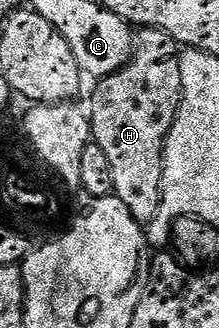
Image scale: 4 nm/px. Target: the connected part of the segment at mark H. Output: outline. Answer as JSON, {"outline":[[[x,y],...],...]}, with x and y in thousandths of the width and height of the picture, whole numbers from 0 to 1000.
{"outline":[[[662,82],[626,91],[612,116],[612,171],[580,198],[548,216],[530,216],[511,229],[461,238],[443,250],[447,259],[429,271],[429,287],[411,296],[411,320],[402,317],[402,354],[411,360],[411,402],[420,409],[425,439],[457,448],[457,460],[475,460],[475,473],[493,473],[493,497],[511,497],[511,558],[521,561],[516,598],[548,607],[548,619],[566,619],[566,631],[584,631],[584,643],[603,643],[603,655],[658,692],[680,689],[685,677],[712,668],[712,655],[731,643],[731,619],[740,616],[740,524],[749,521],[749,460],[758,457],[758,427],[795,384],[795,366],[813,357],[822,338],[822,314],[831,311],[831,244],[822,241],[822,140],[804,119],[785,119],[785,107],[767,107],[767,95],[731,95],[726,88],[676,88]]]}

